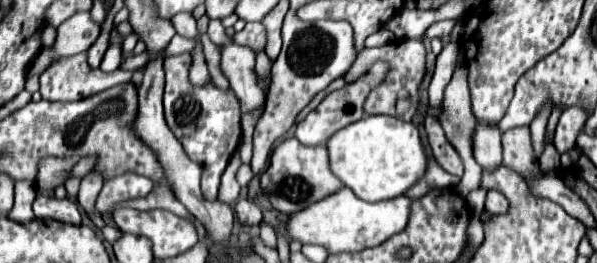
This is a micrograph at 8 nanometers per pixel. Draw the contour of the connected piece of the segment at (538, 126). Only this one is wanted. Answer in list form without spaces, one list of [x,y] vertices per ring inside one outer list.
[[[551,105],[543,107],[539,111],[539,115],[535,117],[535,121],[531,123],[531,141],[533,141],[533,151],[537,157],[541,157],[543,149],[545,149],[545,125],[549,119],[549,111],[551,111]]]

